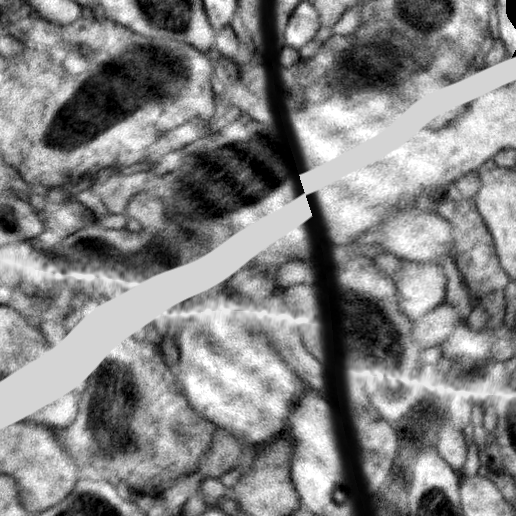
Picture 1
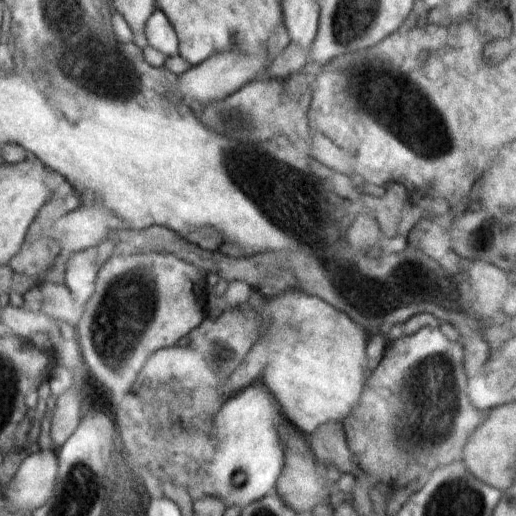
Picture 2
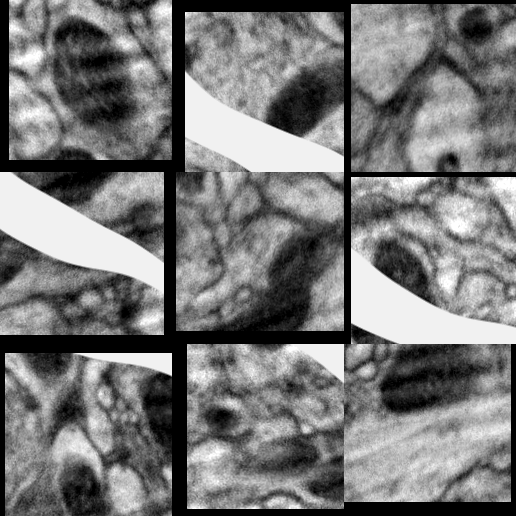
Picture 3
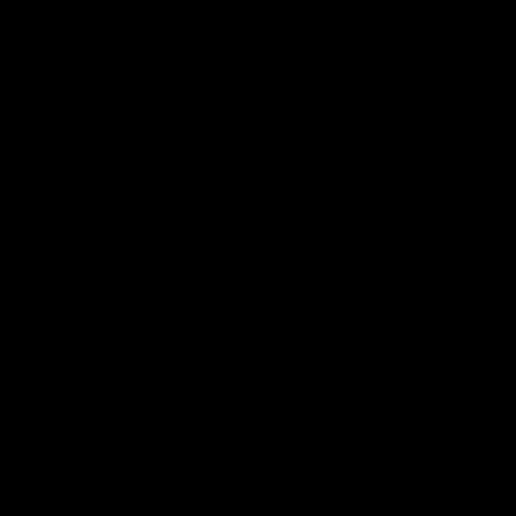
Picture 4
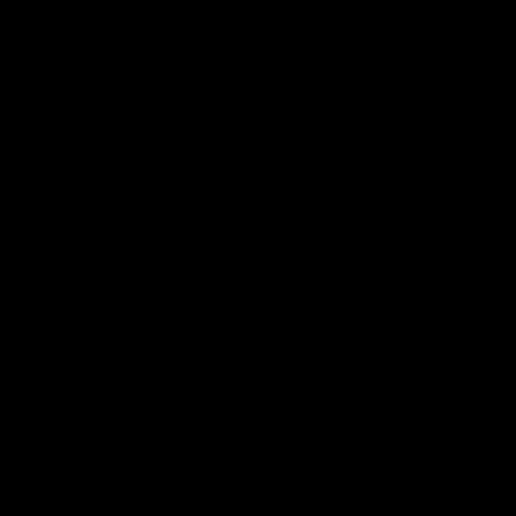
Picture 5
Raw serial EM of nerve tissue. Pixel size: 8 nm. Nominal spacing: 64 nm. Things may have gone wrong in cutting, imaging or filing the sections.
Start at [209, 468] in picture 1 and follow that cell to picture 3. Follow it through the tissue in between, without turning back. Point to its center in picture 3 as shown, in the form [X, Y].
[358, 121]

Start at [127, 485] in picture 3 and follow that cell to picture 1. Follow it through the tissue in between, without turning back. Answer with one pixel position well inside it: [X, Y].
[489, 513]

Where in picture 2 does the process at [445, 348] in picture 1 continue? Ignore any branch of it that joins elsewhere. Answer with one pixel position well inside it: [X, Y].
[21, 323]

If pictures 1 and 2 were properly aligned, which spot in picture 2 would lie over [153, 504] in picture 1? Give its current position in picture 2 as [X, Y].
[396, 497]

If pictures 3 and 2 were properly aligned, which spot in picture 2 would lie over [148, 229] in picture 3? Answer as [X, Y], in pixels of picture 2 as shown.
[204, 247]

